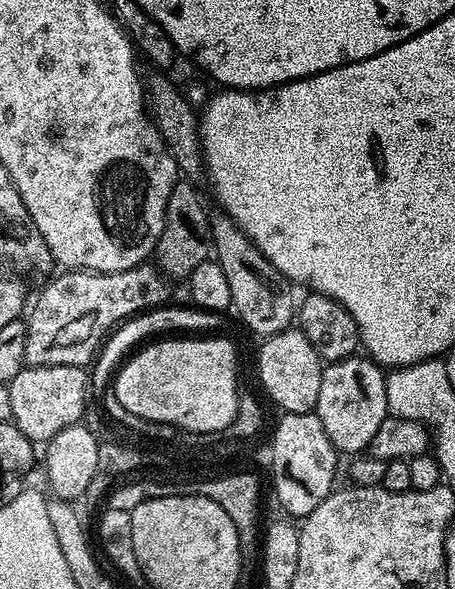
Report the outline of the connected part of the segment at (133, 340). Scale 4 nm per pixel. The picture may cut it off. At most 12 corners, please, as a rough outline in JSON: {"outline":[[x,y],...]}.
{"outline":[[150,308],[105,339],[90,372],[93,393],[109,391],[125,357],[149,338],[220,328],[219,311]]}

